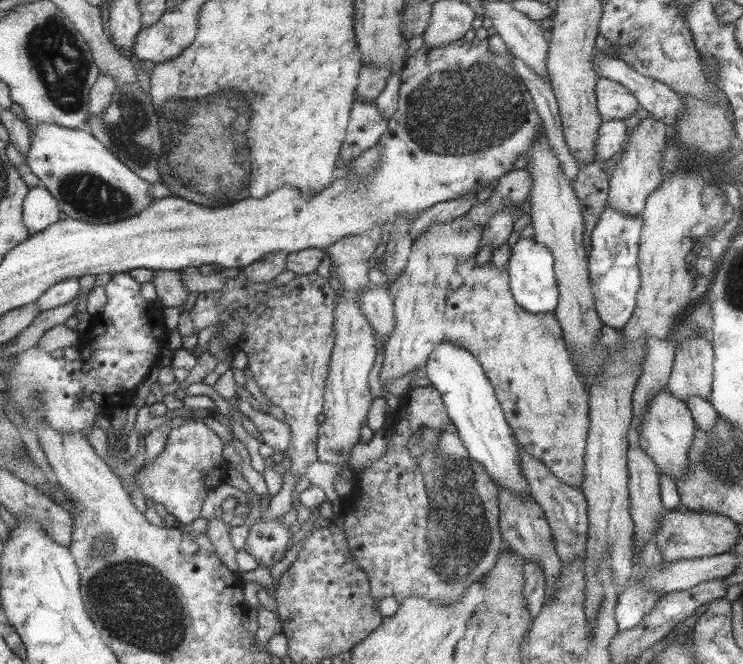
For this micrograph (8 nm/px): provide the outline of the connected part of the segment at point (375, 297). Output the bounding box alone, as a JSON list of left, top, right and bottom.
[358,285,396,346]

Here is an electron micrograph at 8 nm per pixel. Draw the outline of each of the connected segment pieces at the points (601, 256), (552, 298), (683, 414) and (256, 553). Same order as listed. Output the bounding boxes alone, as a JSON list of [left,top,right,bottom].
[[590,205,642,331],[508,239,560,314],[639,387,698,480],[244,518,293,566]]

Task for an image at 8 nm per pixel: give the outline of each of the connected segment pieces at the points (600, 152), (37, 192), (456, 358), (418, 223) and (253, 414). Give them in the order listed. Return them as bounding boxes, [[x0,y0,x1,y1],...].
[[595,119,628,162],[25,186,60,233],[425,342,531,497],[411,193,478,237],[238,400,291,457]]

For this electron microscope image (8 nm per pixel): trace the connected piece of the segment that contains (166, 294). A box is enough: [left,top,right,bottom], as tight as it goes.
[152,270,190,308]

